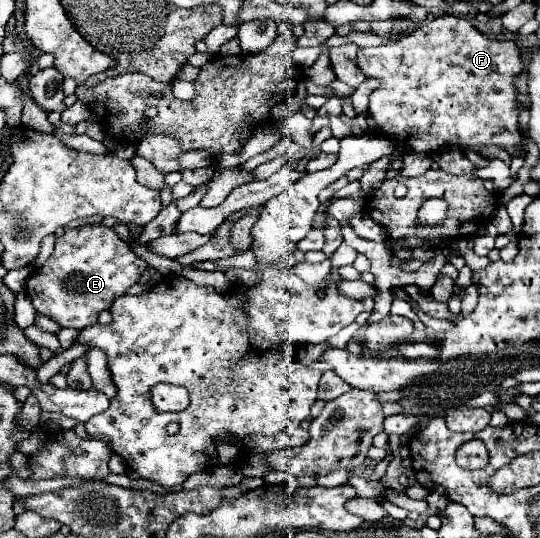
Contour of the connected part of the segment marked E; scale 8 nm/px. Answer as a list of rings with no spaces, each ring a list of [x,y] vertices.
[[[102,223],[66,229],[58,237],[52,255],[42,269],[28,277],[26,295],[34,309],[60,323],[62,327],[86,329],[98,323],[98,313],[108,311],[116,297],[124,295],[146,271],[148,263],[140,259],[120,235]]]

